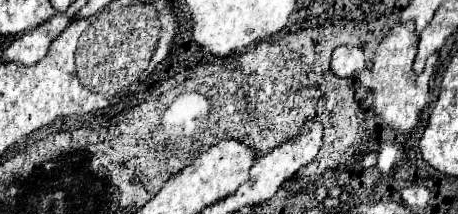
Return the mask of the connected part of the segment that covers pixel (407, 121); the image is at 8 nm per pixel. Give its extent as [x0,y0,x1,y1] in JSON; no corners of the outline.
[359,22,437,132]

